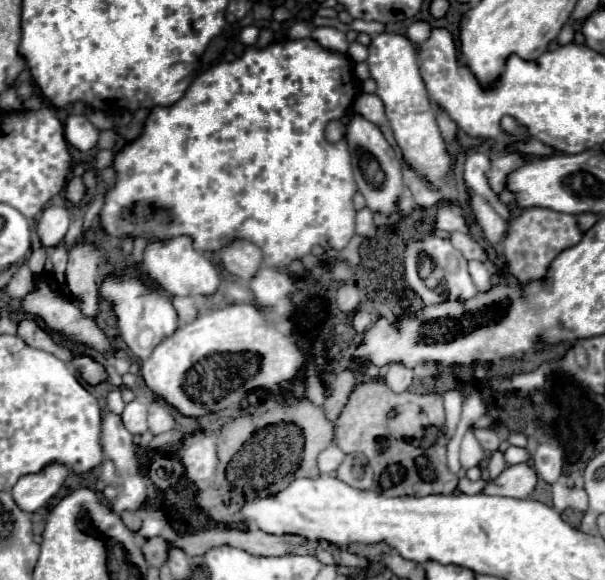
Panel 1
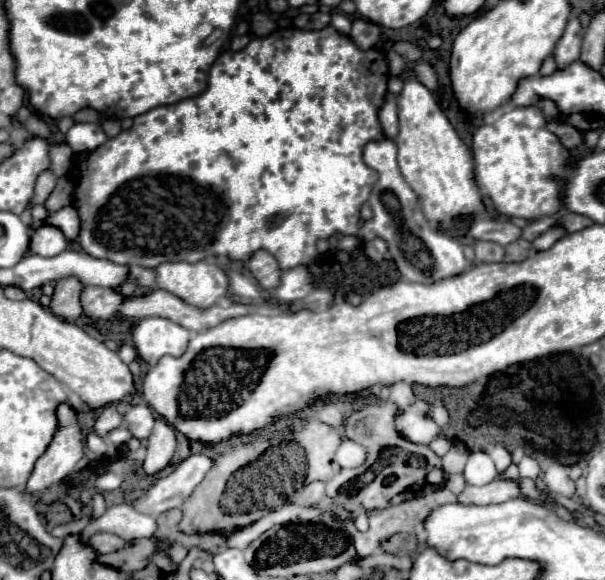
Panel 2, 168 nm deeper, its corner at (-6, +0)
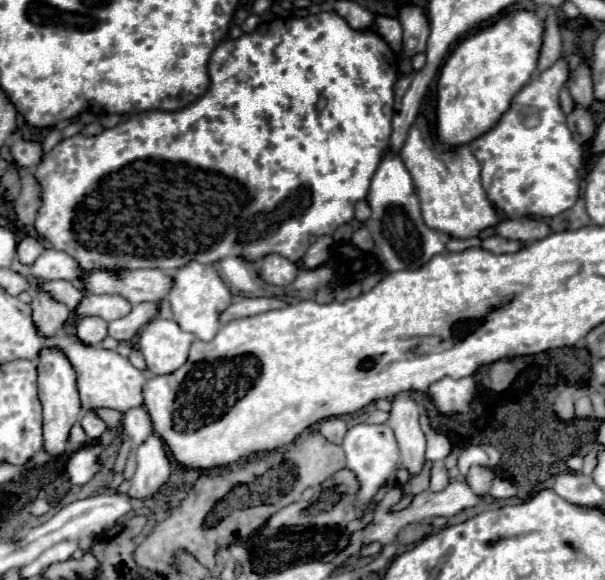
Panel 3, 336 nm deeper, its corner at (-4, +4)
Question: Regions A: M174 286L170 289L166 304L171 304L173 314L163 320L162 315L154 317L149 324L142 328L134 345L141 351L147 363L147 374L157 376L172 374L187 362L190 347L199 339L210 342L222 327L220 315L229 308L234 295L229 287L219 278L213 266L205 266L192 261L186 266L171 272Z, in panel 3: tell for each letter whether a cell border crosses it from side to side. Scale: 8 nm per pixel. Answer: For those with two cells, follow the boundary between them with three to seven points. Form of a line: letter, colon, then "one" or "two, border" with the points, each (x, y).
A: two, border (169, 317), (183, 329), (196, 338)

